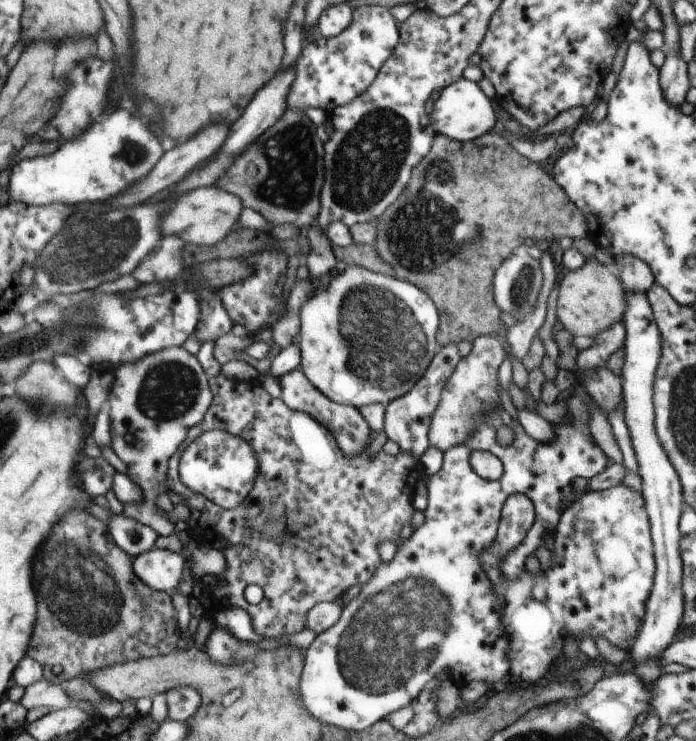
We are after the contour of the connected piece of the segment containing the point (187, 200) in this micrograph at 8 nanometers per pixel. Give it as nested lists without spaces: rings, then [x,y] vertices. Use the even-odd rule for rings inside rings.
[[[217,185],[196,188],[192,192],[186,192],[180,196],[167,216],[162,216],[162,237],[178,236],[184,243],[198,246],[211,246],[223,240],[238,223],[244,204],[238,196],[222,190]]]

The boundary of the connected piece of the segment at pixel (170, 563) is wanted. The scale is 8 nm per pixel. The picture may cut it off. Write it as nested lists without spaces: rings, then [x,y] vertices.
[[[156,547],[132,560],[132,569],[142,582],[153,590],[168,594],[177,591],[189,568],[182,554]]]

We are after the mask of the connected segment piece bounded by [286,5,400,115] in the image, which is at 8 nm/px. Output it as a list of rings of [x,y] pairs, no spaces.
[[[360,6],[352,12],[350,26],[340,32],[339,36],[332,38],[316,38],[304,43],[300,56],[294,67],[294,82],[290,86],[290,92],[286,96],[287,110],[296,110],[304,114],[307,108],[319,108],[328,115],[338,106],[344,106],[362,96],[362,92],[370,87],[370,84],[378,77],[380,68],[383,68],[386,60],[394,54],[394,50],[400,41],[397,20],[390,14],[389,9],[380,6]]]

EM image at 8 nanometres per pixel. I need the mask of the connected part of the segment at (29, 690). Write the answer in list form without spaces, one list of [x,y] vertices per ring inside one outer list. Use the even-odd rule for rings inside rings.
[[[44,677],[25,689],[20,703],[27,710],[44,706],[44,708],[50,708],[51,711],[56,711],[72,706],[71,699],[61,686],[51,684]]]

